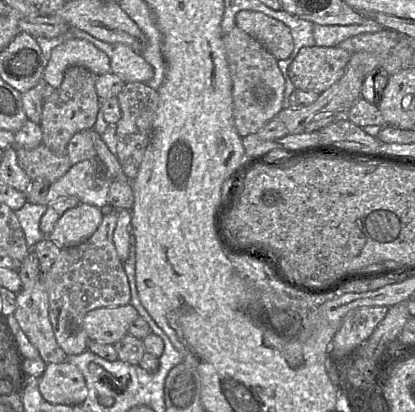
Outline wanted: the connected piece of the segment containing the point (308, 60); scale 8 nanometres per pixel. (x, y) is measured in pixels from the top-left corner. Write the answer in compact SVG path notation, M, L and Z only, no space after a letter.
M303 47L288 67L295 89L322 93L345 73L350 53L335 47Z

